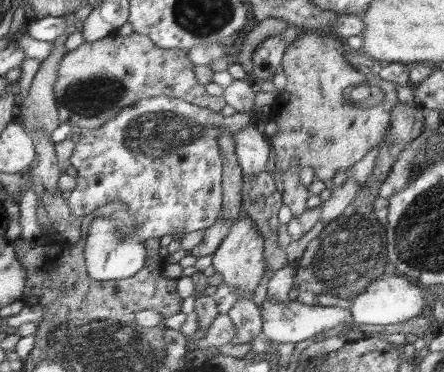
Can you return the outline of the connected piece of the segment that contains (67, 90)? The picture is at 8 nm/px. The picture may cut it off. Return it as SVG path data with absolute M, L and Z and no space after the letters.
M114 33L99 41L84 41L62 59L55 82L58 116L71 126L99 128L126 105L160 95L187 100L198 107L221 113L225 99L221 95L211 95L205 85L197 83L193 68L195 65L187 51L163 49L148 35Z

